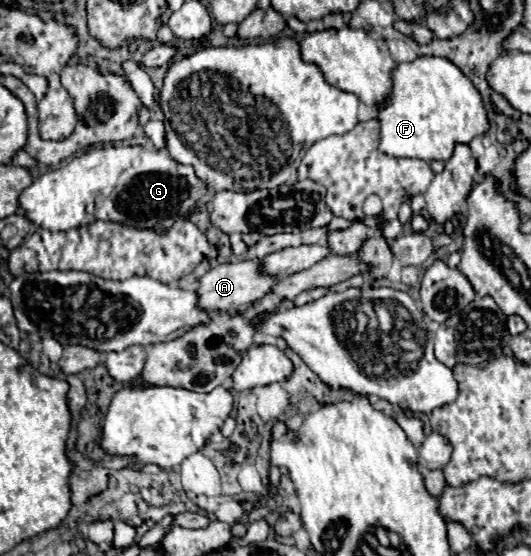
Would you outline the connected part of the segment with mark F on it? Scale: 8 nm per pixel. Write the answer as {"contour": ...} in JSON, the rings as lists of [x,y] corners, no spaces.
{"contour":[[[426,55],[394,67],[392,91],[386,103],[380,103],[374,119],[380,123],[378,149],[382,153],[424,161],[446,161],[452,155],[452,145],[470,143],[472,137],[488,131],[486,109],[472,81],[452,61]]]}

